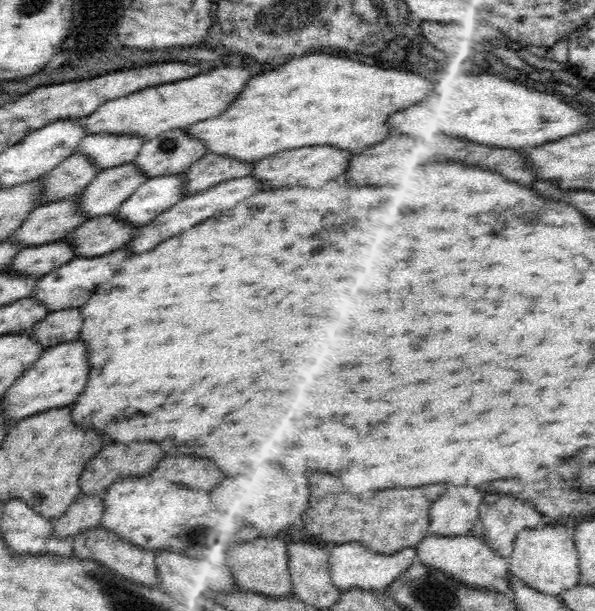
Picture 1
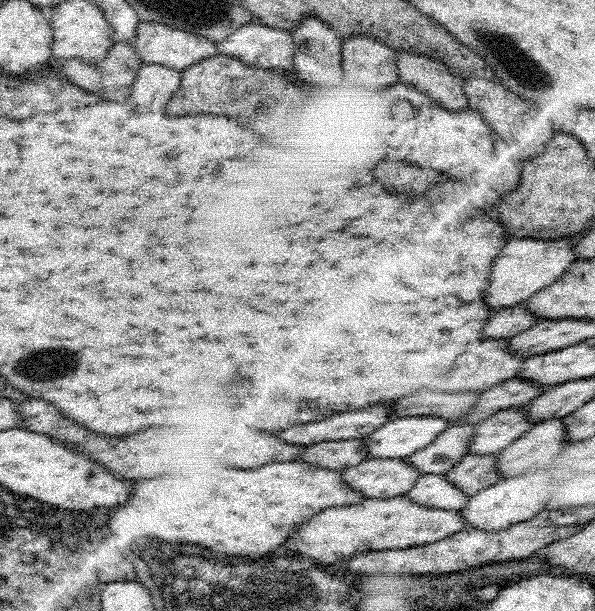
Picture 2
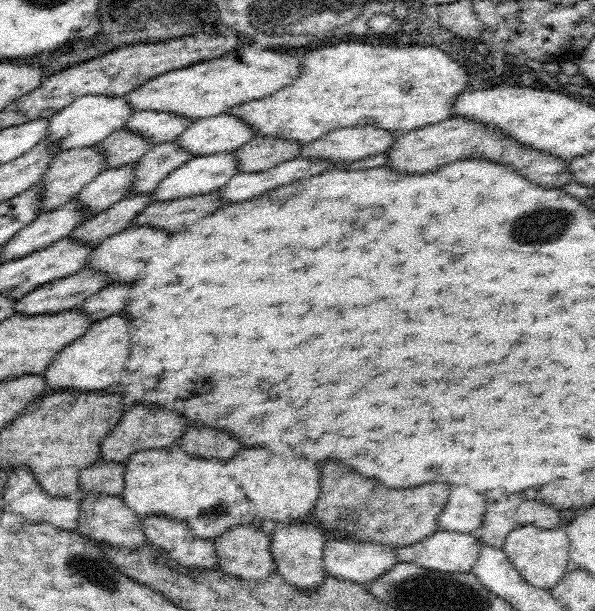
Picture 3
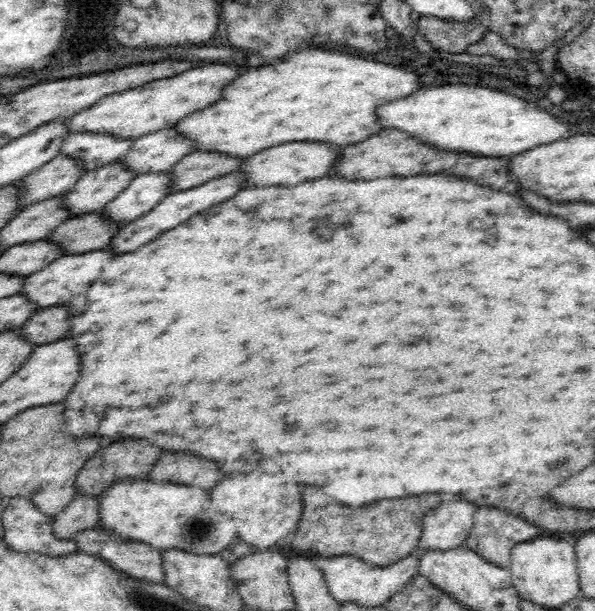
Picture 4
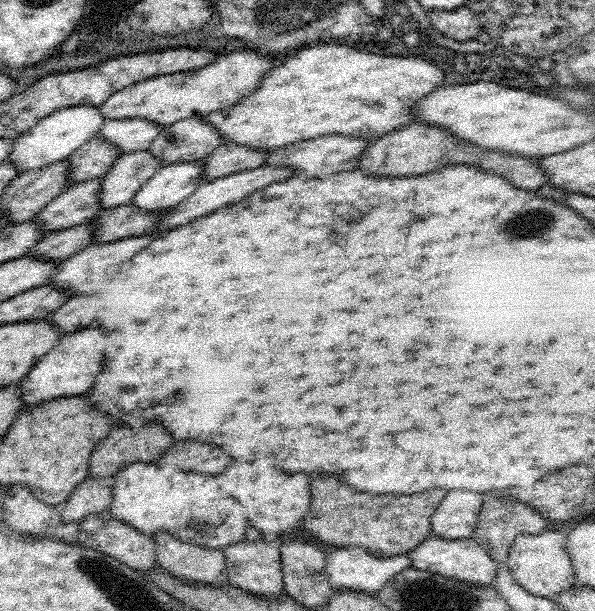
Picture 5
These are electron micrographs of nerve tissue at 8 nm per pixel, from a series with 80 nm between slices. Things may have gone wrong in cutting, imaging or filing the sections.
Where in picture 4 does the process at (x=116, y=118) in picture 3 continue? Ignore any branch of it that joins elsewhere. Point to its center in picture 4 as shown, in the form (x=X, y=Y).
(x=13, y=162)

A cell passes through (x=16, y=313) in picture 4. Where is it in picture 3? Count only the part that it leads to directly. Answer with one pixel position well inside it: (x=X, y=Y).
(x=64, y=294)

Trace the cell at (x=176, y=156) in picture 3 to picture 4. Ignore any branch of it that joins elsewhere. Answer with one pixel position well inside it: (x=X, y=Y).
(x=98, y=188)

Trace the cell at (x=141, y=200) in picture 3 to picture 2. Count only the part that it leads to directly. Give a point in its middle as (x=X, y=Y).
(x=513, y=392)

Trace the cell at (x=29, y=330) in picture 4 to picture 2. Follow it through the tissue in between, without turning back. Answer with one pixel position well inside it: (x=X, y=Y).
(x=507, y=322)

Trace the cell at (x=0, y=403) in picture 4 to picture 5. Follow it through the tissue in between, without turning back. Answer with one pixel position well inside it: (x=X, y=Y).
(x=69, y=370)

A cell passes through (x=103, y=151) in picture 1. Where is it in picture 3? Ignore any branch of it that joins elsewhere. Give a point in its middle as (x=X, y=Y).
(x=162, y=127)

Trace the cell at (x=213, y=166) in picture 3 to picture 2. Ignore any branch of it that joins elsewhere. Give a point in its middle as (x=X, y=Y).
(x=399, y=438)

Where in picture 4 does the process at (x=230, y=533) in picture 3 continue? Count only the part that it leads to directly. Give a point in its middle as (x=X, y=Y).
(x=261, y=579)

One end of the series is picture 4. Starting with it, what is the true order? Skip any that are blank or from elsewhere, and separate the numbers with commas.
4, 1, 5, 2, 3

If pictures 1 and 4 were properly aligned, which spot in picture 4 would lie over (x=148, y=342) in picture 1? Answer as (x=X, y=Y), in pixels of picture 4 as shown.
(x=151, y=334)

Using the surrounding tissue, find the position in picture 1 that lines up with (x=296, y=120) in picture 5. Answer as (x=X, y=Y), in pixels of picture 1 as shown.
(x=293, y=128)

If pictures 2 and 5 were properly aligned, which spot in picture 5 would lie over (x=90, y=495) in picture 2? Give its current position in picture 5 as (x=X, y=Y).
(x=477, y=99)

